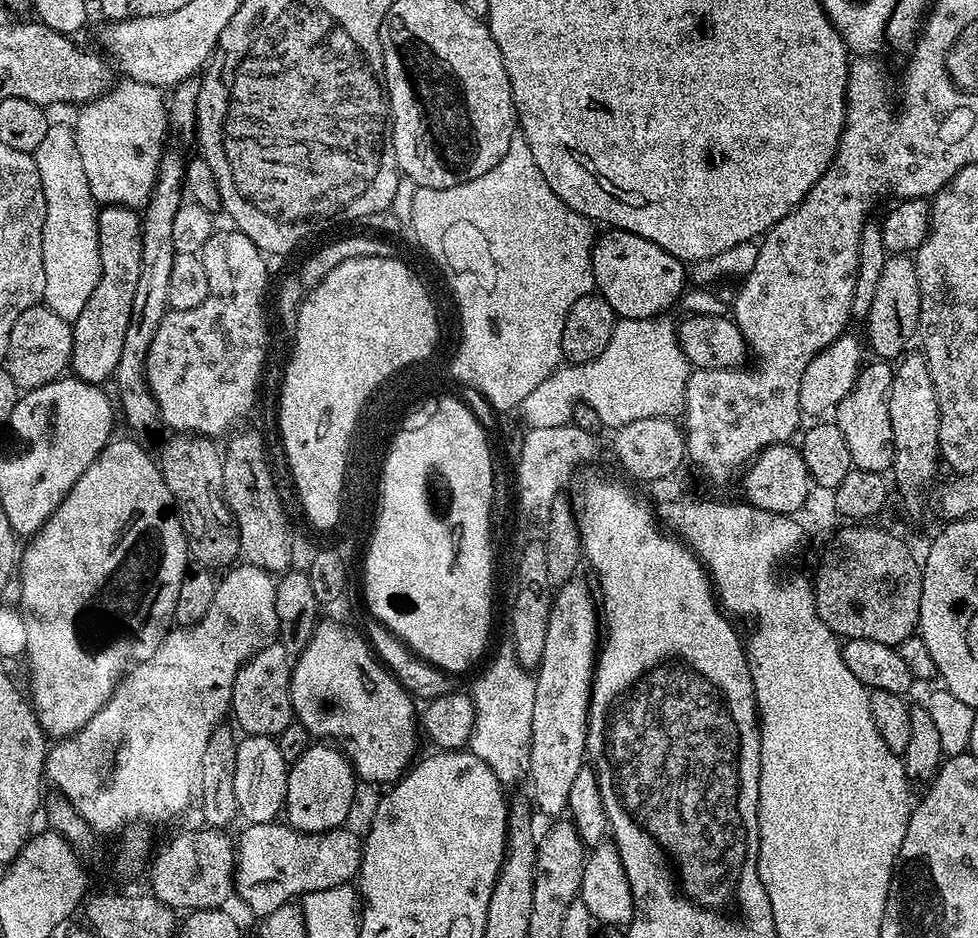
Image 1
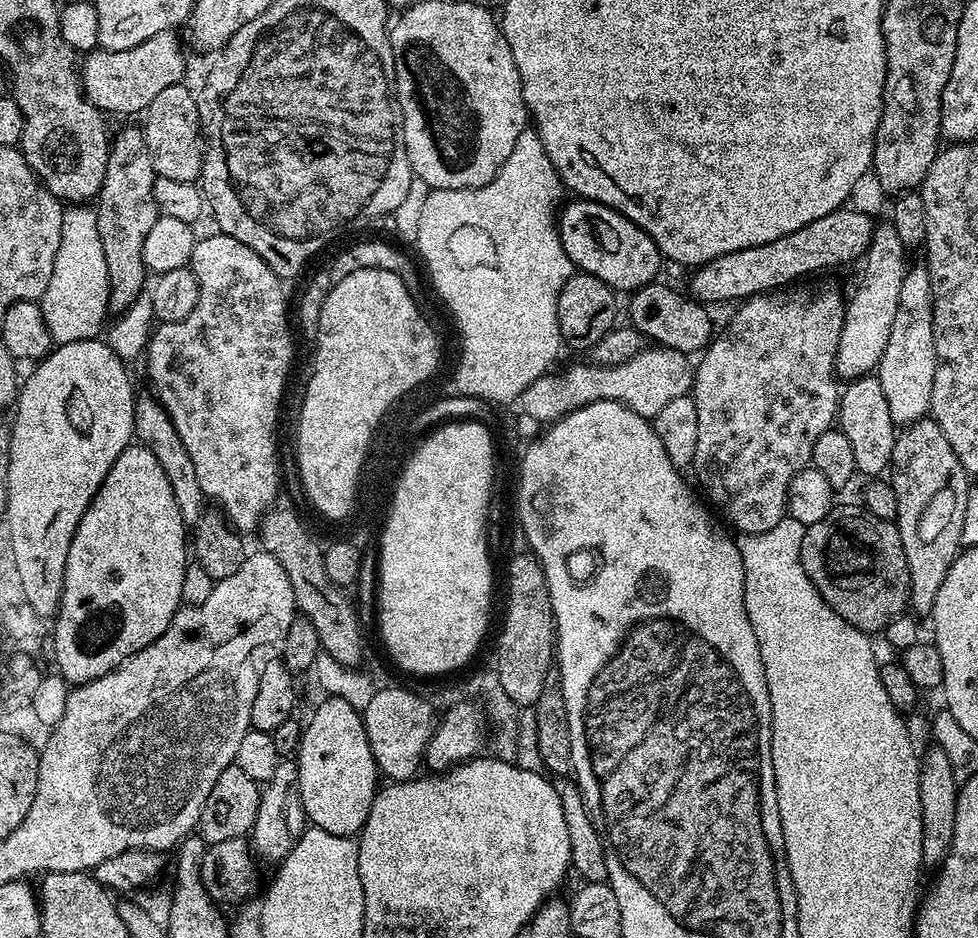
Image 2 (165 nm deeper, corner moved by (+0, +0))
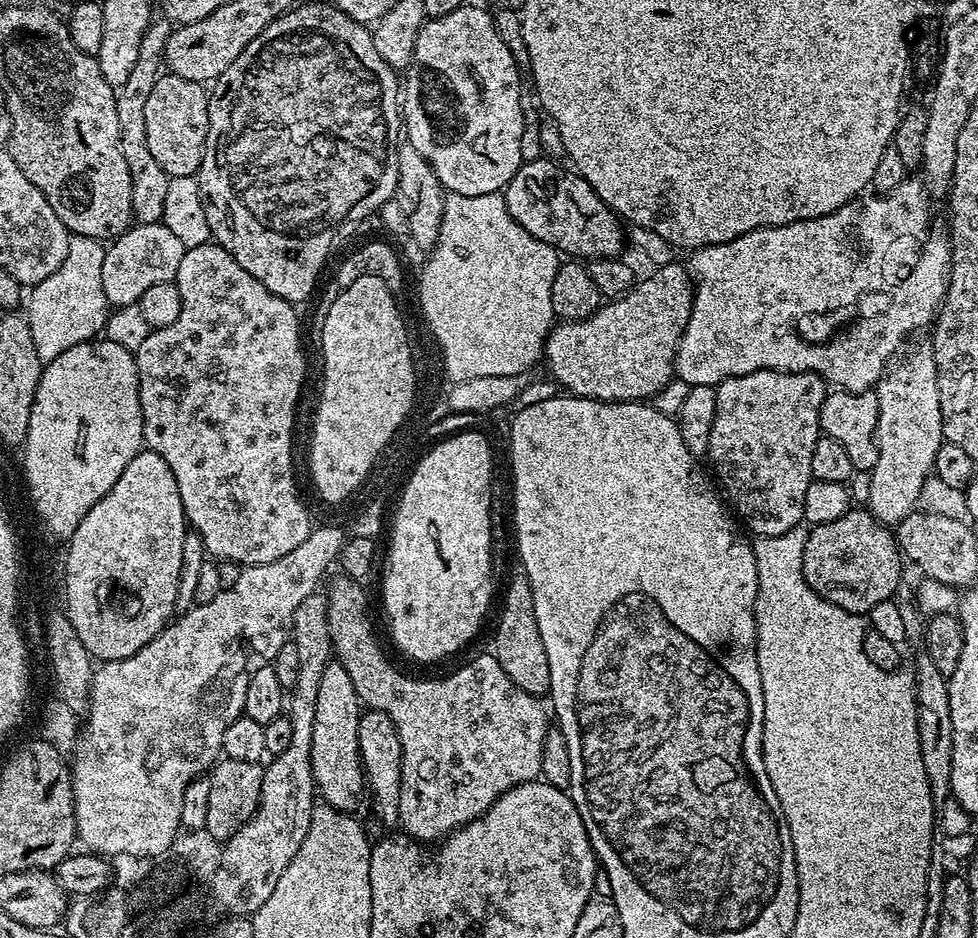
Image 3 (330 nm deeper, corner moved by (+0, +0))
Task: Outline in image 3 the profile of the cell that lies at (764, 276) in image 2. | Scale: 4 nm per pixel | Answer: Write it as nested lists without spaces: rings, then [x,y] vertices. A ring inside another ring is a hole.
[[[679,262],[661,264],[653,276],[633,283],[627,292],[601,303],[600,309],[590,318],[565,320],[557,323],[544,342],[543,359],[548,360],[551,379],[557,385],[564,384],[563,391],[573,396],[585,396],[587,400],[631,400],[648,402],[658,395],[674,378],[676,351],[686,322],[692,313],[694,280],[689,269]]]

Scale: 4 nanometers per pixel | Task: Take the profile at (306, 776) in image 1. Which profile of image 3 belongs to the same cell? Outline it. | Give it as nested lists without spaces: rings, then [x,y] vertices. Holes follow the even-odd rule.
[[[333,662],[326,666],[322,682],[318,685],[318,698],[314,710],[314,738],[312,739],[312,778],[319,799],[337,808],[339,812],[355,813],[360,799],[366,796],[364,767],[358,750],[358,722],[362,705],[346,674],[344,665]]]

